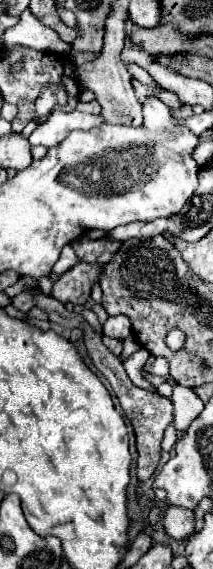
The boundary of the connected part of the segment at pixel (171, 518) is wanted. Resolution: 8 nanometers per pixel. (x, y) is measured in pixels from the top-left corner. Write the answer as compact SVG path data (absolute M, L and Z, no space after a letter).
M167 506L163 514L163 528L165 528L165 534L171 538L189 538L195 532L193 522L195 522L193 513L181 507Z

